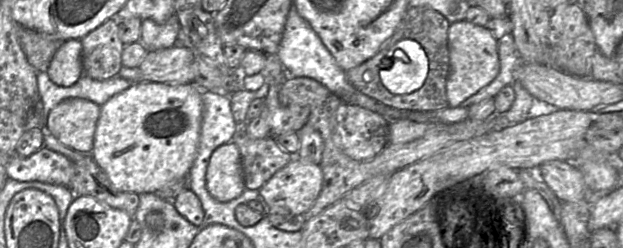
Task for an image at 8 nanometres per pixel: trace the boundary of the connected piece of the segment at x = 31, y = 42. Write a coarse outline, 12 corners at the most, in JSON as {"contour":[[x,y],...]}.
{"contour":[[19,24],[17,39],[37,72],[67,41]]}

